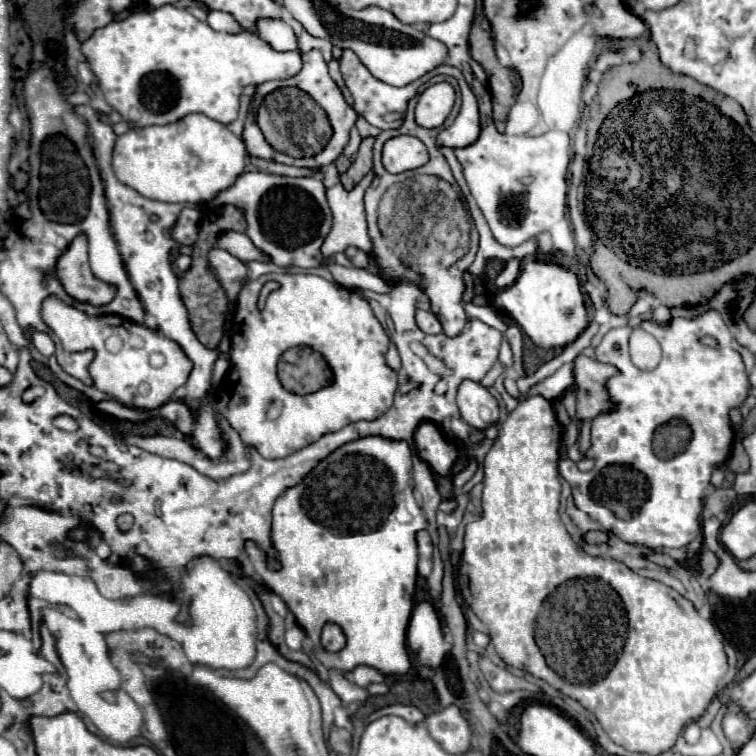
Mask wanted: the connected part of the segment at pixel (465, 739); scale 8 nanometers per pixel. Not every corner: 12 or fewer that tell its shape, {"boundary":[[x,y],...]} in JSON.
{"boundary":[[458,708],[426,716],[430,736],[450,754],[470,748]]}

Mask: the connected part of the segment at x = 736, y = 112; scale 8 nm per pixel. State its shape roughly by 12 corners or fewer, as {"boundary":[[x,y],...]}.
{"boundary":[[722,96],[722,102],[716,102],[722,114],[728,112],[732,120],[748,124],[742,106],[736,100]]}

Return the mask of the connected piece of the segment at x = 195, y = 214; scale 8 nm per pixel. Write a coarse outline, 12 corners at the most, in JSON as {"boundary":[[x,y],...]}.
{"boundary":[[182,208],[172,228],[178,244],[192,246],[198,236],[200,212]]}

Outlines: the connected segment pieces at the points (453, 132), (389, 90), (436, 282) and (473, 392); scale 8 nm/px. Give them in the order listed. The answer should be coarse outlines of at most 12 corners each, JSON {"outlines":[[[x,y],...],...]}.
{"outlines":[[[442,64],[458,80],[462,104],[454,124],[442,130],[437,146],[464,148],[480,136],[476,96],[462,72]],[[344,50],[340,72],[356,112],[380,130],[400,128],[408,100],[432,74],[402,88],[376,78]],[[432,266],[421,287],[446,336],[468,322],[462,274]],[[464,380],[458,408],[474,430],[498,422],[496,398],[478,382]]]}

